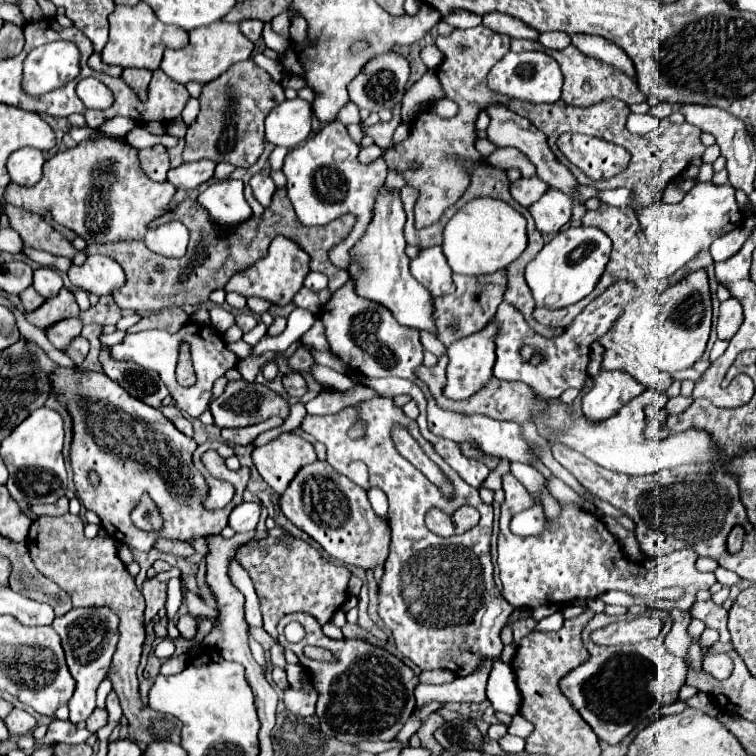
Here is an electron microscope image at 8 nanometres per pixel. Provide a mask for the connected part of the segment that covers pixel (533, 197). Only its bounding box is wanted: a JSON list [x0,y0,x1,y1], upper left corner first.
[510,176,548,208]

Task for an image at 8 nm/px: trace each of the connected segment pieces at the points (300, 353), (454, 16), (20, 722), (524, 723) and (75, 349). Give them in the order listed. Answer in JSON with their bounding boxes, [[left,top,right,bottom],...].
[[288,346,314,374],[446,12,482,30],[4,708,36,736],[507,713,534,739],[66,336,90,366]]

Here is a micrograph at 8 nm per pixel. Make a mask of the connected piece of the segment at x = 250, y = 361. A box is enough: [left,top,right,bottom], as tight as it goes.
[236,352,276,382]

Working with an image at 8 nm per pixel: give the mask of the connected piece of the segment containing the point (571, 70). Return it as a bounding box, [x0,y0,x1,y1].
[510,40,644,107]

